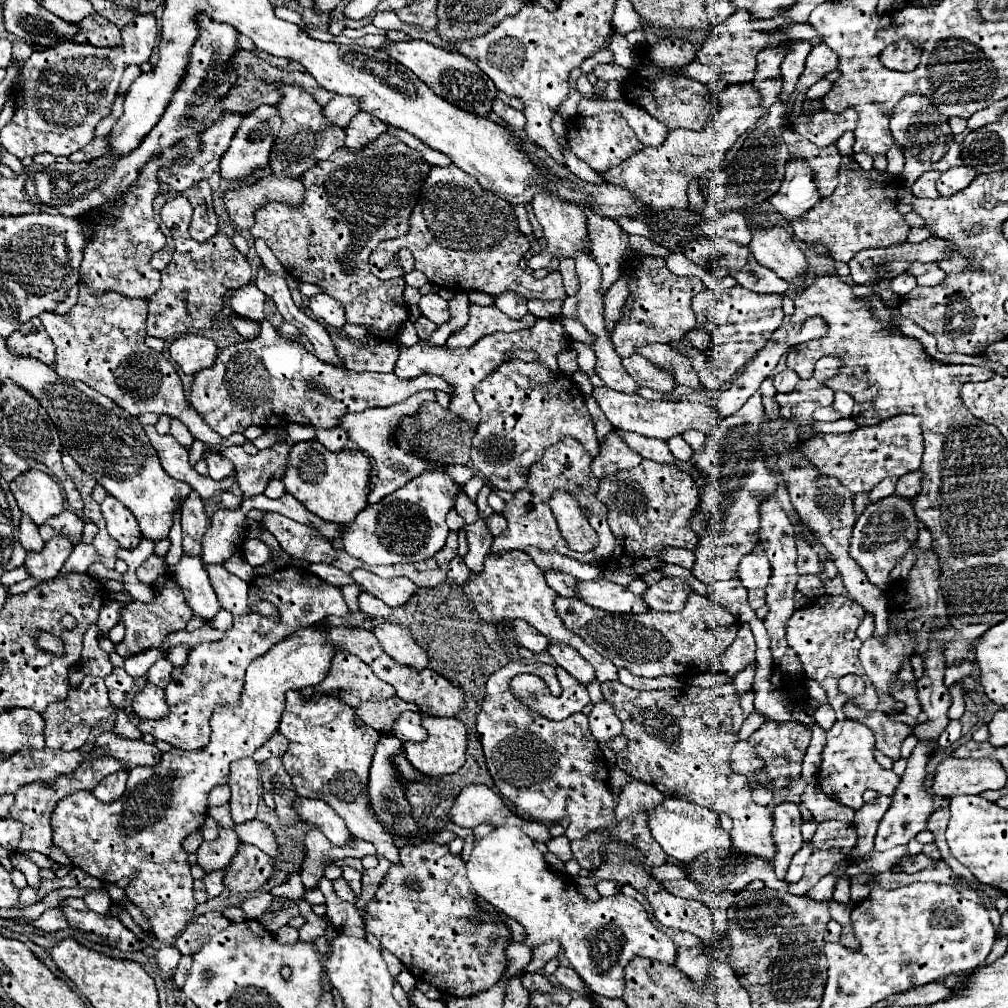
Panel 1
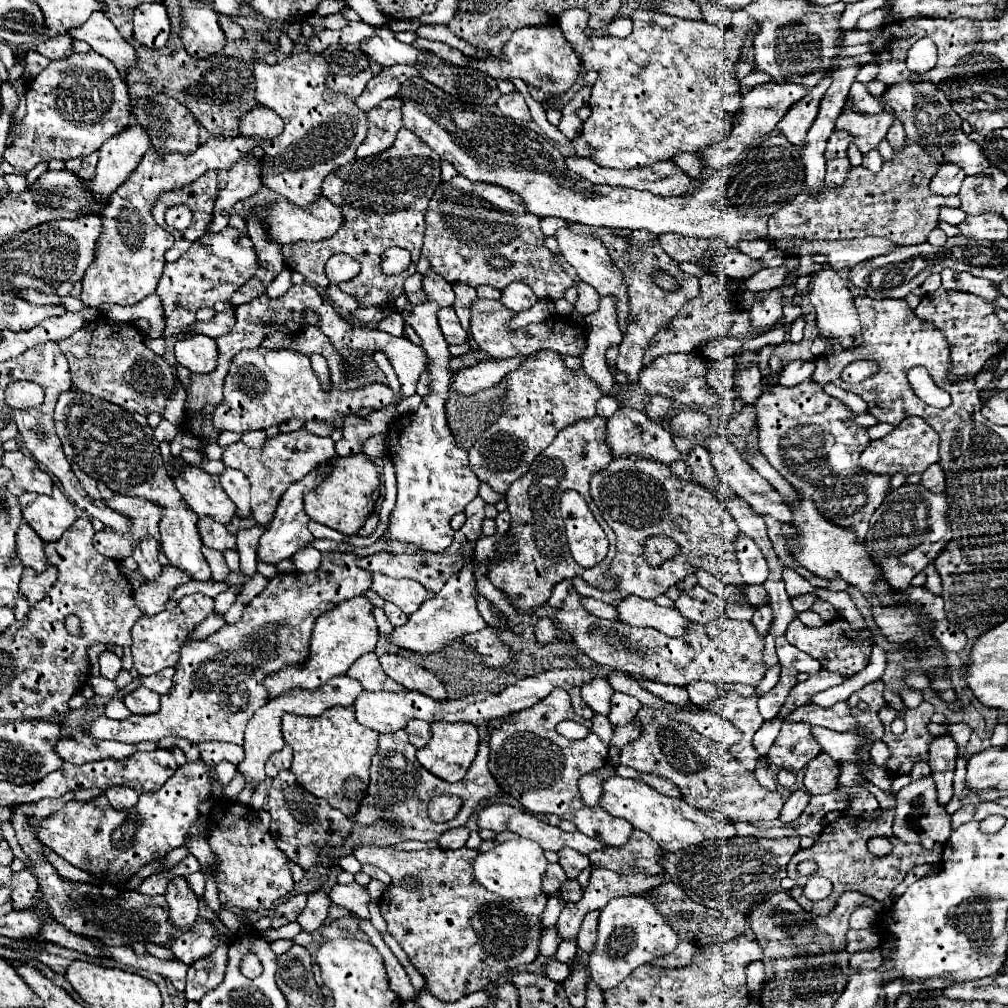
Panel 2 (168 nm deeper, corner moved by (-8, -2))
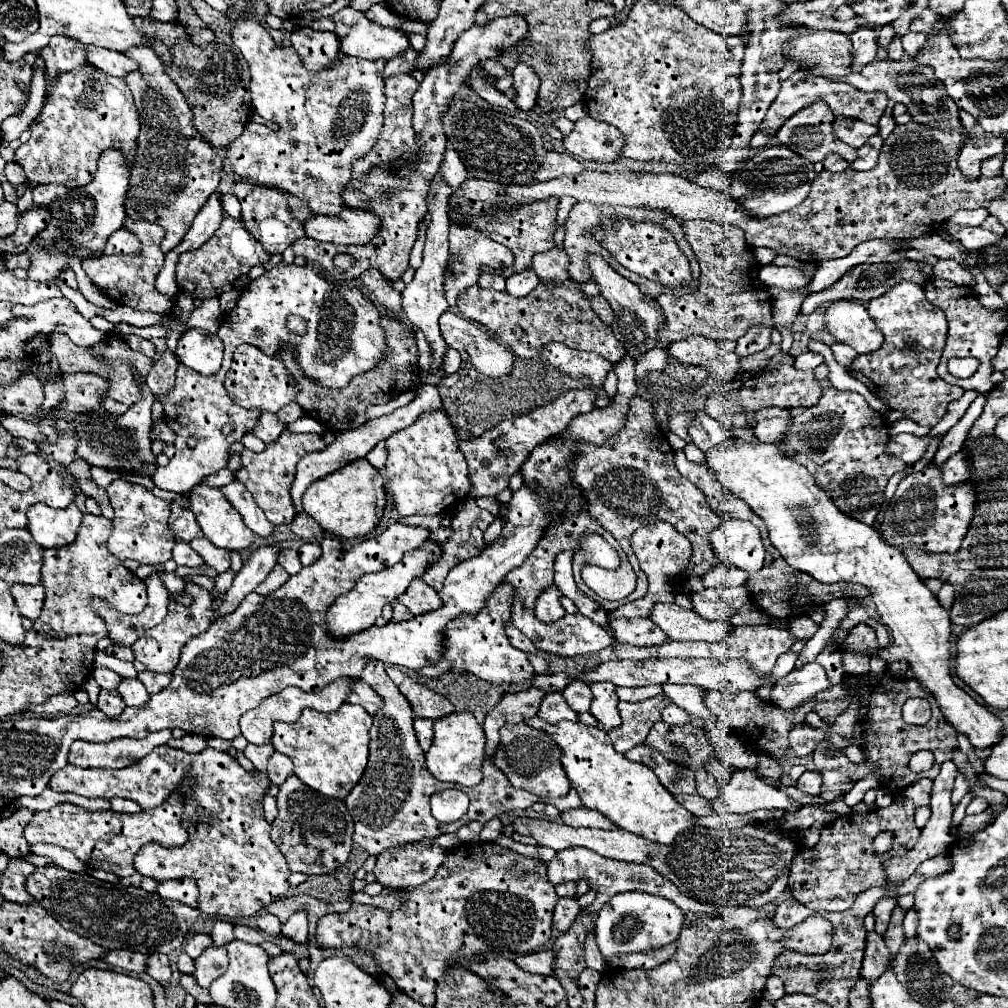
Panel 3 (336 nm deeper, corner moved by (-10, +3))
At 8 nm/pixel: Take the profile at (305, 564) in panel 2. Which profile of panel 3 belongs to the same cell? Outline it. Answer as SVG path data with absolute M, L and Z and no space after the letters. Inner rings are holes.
M310 541L310 543L300 545L298 553L300 553L300 561L302 561L302 565L312 565L314 561L320 559L322 549L320 549L320 543L318 543L318 541Z

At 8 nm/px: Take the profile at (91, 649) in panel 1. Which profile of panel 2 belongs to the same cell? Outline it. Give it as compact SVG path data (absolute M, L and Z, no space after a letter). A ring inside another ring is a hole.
M102 652L98 660L100 660L100 674L108 680L114 680L122 670L122 660L114 652Z

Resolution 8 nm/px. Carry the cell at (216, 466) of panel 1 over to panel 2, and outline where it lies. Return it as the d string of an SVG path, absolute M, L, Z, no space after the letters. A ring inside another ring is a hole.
M226 468L220 474L220 484L230 500L236 504L240 516L250 516L250 482L246 480L246 476L240 470Z

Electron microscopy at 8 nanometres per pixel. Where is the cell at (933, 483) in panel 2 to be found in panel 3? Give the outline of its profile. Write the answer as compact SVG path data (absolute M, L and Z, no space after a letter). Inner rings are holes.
M956 453L956 455L952 455L952 457L942 465L942 473L944 473L944 483L948 483L948 485L966 481L968 475L970 475L968 455L966 455L966 453Z

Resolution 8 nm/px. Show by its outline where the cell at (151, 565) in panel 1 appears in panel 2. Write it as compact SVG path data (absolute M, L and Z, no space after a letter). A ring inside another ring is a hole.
M172 564L164 566L160 576L148 584L142 585L134 590L134 601L136 606L144 614L158 614L164 610L164 604L168 602L172 590L190 578L184 576L180 569Z

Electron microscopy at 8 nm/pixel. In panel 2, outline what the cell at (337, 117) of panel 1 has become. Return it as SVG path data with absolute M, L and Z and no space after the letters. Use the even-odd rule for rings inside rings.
M390 66L390 68L384 68L378 76L374 76L364 92L354 100L354 104L362 110L362 112L368 112L372 108L376 108L380 102L392 98L398 94L398 88L404 80L416 76L416 68L414 66Z

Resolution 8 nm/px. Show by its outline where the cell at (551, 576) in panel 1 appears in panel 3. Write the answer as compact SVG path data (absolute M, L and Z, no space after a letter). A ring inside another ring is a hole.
M636 617L636 619L614 619L612 621L614 639L618 643L636 645L636 647L658 647L662 643L668 643L668 635L654 625L650 619Z

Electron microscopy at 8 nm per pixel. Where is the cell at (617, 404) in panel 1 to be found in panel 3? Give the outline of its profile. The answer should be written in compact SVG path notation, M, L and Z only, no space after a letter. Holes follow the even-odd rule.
M766 407L764 411L756 413L754 435L758 439L764 439L764 443L784 441L790 423L792 423L790 411L778 409L778 407Z

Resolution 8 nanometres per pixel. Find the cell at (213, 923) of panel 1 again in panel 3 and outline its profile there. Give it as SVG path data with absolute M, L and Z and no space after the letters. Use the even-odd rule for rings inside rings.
M194 935L194 937L190 937L190 939L188 939L188 943L186 943L184 951L186 951L192 959L198 959L198 957L200 957L200 953L202 953L204 949L208 949L210 945L212 945L210 935Z

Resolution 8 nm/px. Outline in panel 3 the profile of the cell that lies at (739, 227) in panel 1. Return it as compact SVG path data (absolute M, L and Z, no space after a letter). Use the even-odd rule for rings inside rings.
M764 247L754 249L754 257L756 257L756 261L758 261L760 265L770 265L776 255L778 255L778 253L772 251L772 249L764 249Z

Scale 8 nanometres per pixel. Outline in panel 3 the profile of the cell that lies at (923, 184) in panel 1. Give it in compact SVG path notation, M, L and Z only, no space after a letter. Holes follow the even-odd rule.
M972 137L972 141L962 145L962 151L958 157L960 171L964 171L964 175L968 175L970 179L978 177L980 163L988 157L1002 155L1004 145L1006 145L1006 137Z

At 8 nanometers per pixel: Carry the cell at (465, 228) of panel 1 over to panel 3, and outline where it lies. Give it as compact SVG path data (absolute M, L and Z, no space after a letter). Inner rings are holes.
M466 179L460 189L450 199L450 221L452 219L464 219L464 223L472 225L474 229L482 231L486 237L490 237L496 243L502 243L514 253L514 265L516 271L528 269L532 265L532 255L542 253L554 247L554 231L556 231L556 211L558 211L558 197L550 197L544 201L534 201L532 205L518 207L512 213L504 213L496 207L496 203L502 199L502 185L484 181L484 179ZM460 203L460 207L456 207ZM464 211L464 215L460 215Z

